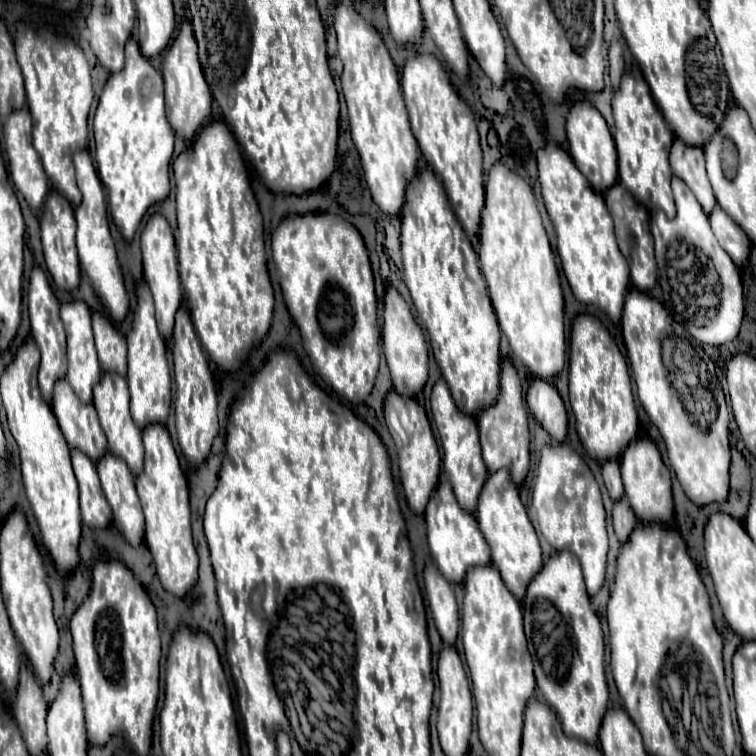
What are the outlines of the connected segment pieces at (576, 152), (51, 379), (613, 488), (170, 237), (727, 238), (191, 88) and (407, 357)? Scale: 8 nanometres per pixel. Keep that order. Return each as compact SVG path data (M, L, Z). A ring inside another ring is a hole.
M588 101L576 103L566 117L566 135L568 135L568 151L574 163L578 165L578 169L594 187L594 191L604 193L606 189L610 189L610 185L618 181L618 161L616 161L614 139L600 111Z
M36 265L30 273L30 289L28 289L28 307L30 307L30 325L32 325L32 337L36 339L40 351L42 351L42 361L40 361L40 371L38 371L38 383L44 399L50 403L54 383L66 375L66 331L64 325L58 317L58 299L50 287L50 281L46 273Z
M608 459L602 465L602 477L604 477L604 485L610 497L614 501L620 499L624 495L624 485L622 485L622 475L620 475L620 463L616 459Z
M154 213L144 231L142 231L142 259L144 259L144 279L150 285L154 303L156 303L156 321L162 337L170 341L174 329L174 315L182 303L182 285L178 277L178 259L176 259L176 239L168 219L162 213Z
M716 205L714 211L710 213L710 225L712 225L714 235L718 237L718 243L726 249L732 261L738 267L742 267L748 261L748 255L752 249L752 243L748 235L742 231L742 227L734 223L732 217L728 217L720 205Z
M190 21L182 23L178 37L168 47L164 61L162 61L162 77L164 77L164 85L166 85L168 121L178 135L182 135L190 141L196 135L196 131L204 125L204 119L208 117L210 107L212 107L210 87L206 83L206 77L204 77L204 71L202 71L202 65L198 59L198 43L196 43Z
M394 285L388 287L384 297L384 323L382 323L382 343L384 343L384 357L390 367L394 389L402 395L414 397L428 379L428 347L424 341L424 333L418 327L408 303L398 293Z

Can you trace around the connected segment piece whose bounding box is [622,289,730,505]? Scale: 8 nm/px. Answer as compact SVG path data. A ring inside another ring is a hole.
M630 289L624 301L622 313L622 333L628 351L628 361L632 369L632 379L638 389L638 399L646 409L652 423L660 429L668 459L676 477L686 491L686 495L696 505L708 505L712 501L724 501L728 497L728 469L730 469L730 445L728 431L726 441L718 439L718 435L710 435L710 431L700 431L698 425L690 421L690 413L686 411L680 393L672 387L668 379L668 369L662 361L662 339L666 333L674 333L668 311L644 291Z

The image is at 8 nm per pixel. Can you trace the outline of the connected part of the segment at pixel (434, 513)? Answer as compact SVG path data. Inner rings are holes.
M442 481L434 495L430 497L430 503L426 507L426 533L428 533L428 547L430 553L440 569L440 573L452 581L452 583L462 583L466 577L466 571L476 565L490 565L492 555L490 547L478 527L478 521L472 513L464 511L458 505L458 499L454 495L454 489L448 481Z

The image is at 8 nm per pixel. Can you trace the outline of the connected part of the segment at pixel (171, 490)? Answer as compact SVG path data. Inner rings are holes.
M162 423L144 427L144 471L136 477L136 491L142 501L146 517L146 545L154 557L156 573L162 587L176 595L184 597L198 579L198 555L192 539L192 511L190 511L190 493L188 481L180 467L180 459L172 445L172 437Z

